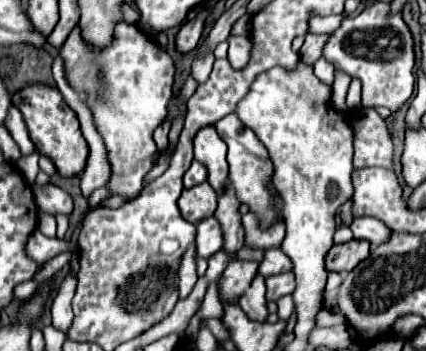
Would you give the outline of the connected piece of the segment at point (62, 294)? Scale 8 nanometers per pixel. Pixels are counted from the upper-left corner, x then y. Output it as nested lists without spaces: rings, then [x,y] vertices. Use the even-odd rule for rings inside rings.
[[[70,269],[66,273],[66,277],[60,281],[56,297],[52,301],[52,325],[56,329],[62,329],[64,333],[70,329],[70,319],[74,317],[72,315],[72,307],[70,307],[74,291],[76,291],[76,275]]]

